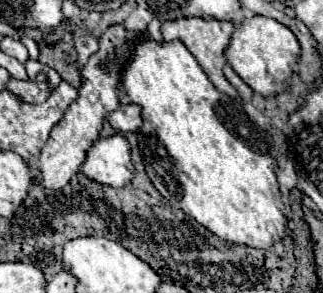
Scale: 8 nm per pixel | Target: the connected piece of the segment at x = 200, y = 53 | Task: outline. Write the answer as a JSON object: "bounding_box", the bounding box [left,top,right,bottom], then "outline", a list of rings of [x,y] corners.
{"bounding_box":[161,17,237,97],"outline":[[[193,17],[193,19],[173,19],[173,21],[161,21],[161,33],[165,41],[171,39],[181,39],[185,43],[185,47],[191,51],[191,55],[197,59],[197,63],[201,65],[201,69],[207,73],[207,77],[213,81],[213,85],[227,93],[229,97],[237,97],[237,91],[227,83],[225,75],[223,75],[223,51],[229,43],[229,37],[233,33],[235,25],[233,21],[221,21],[221,19],[201,19],[201,17]]]}

